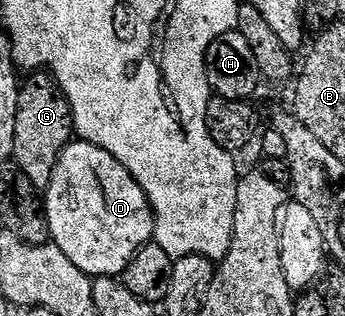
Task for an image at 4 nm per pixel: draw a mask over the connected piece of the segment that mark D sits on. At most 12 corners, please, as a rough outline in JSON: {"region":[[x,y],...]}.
{"region":[[79,138],[42,199],[51,243],[119,277],[156,216],[130,170]]}

